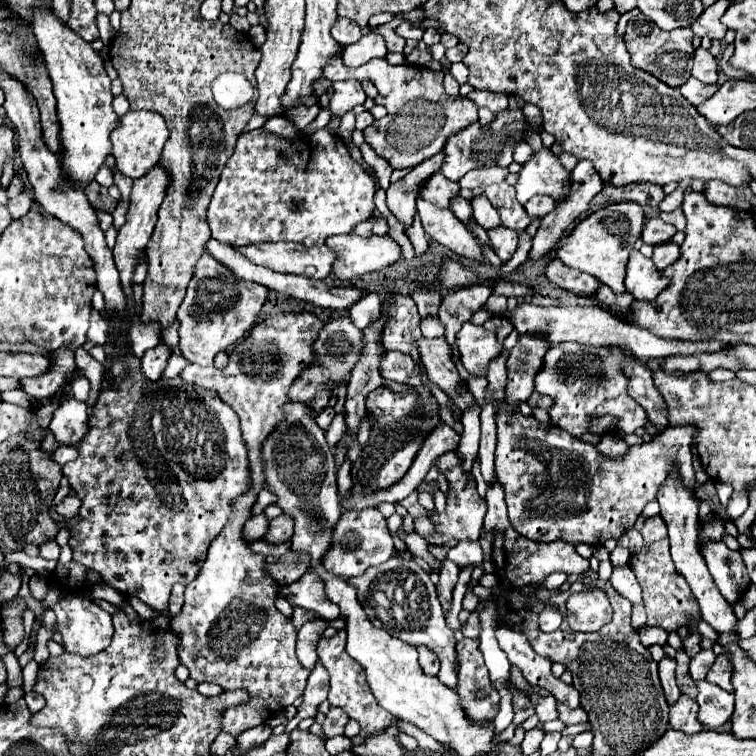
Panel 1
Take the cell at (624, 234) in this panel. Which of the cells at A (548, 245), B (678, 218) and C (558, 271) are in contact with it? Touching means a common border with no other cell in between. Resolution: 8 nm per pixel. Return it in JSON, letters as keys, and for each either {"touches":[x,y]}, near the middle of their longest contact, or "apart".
{"A":{"touches":[562,240]},"B":"apart","C":{"touches":[578,269]}}

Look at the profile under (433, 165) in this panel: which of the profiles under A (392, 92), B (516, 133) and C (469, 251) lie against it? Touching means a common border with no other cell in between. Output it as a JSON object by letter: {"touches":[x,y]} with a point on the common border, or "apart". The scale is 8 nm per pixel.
{"A":{"touches":[425,159]},"B":{"touches":[443,162]},"C":{"touches":[416,205]}}

